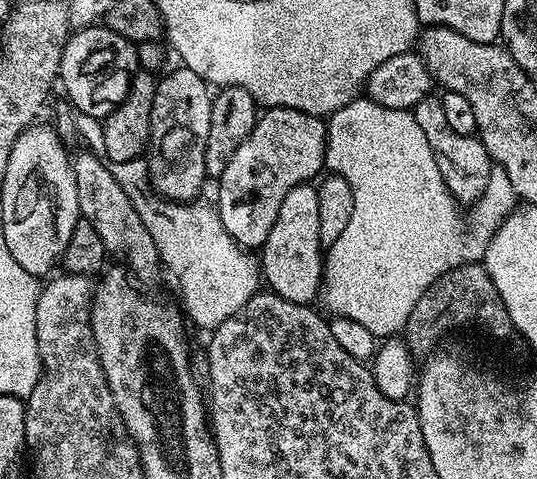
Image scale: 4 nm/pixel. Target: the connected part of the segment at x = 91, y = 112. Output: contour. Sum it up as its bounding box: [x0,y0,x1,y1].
[60,24,138,120]

